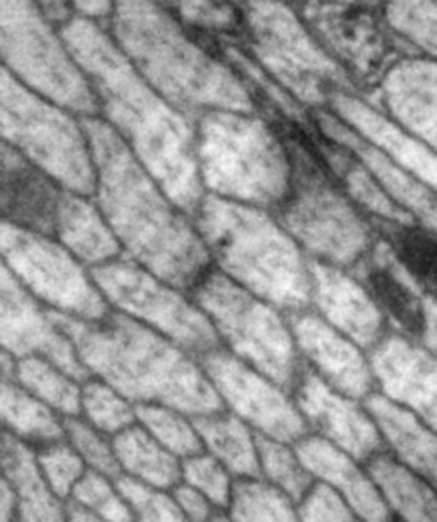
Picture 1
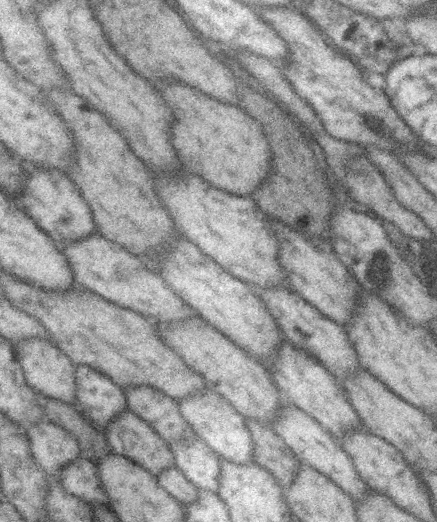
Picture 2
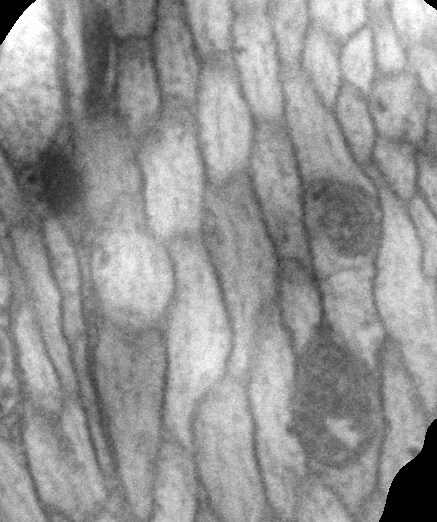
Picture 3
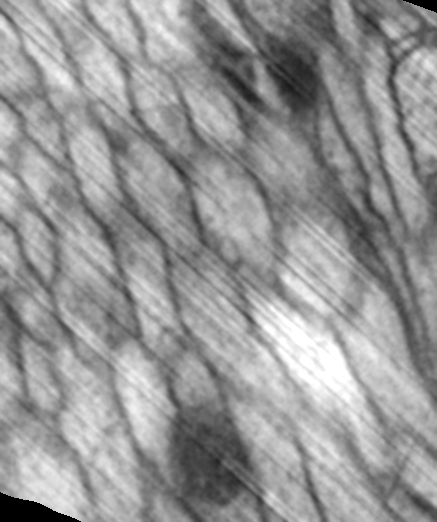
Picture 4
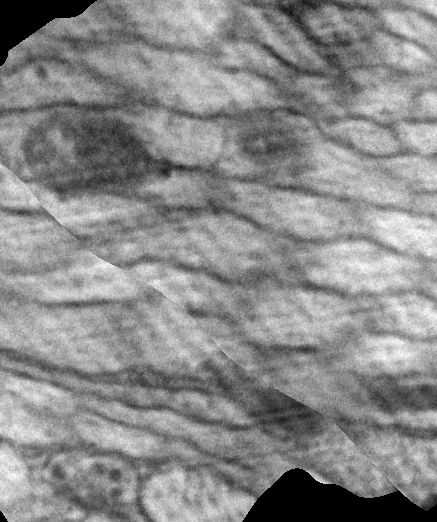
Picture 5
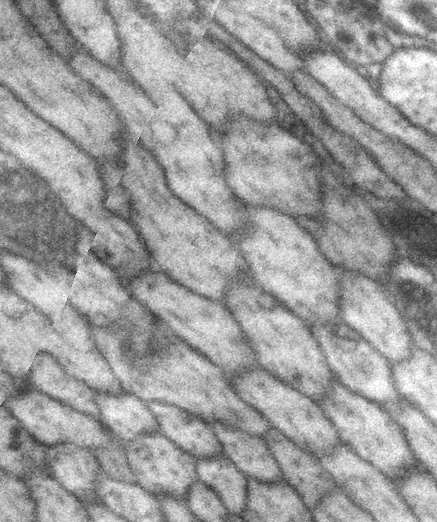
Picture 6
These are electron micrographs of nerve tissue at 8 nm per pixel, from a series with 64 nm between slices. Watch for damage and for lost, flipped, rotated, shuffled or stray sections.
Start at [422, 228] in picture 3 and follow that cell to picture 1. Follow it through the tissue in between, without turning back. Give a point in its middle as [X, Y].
[42, 379]

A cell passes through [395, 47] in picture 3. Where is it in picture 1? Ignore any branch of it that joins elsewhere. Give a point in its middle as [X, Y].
[197, 505]

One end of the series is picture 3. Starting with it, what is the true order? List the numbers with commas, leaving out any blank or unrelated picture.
3, 5, 6, 4, 1, 2

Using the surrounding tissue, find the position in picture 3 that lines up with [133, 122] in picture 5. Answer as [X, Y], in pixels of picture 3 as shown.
[366, 360]

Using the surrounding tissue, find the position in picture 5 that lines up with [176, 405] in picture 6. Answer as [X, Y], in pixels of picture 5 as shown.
[329, 142]

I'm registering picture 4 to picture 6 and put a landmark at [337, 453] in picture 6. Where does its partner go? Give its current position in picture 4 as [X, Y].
[64, 87]

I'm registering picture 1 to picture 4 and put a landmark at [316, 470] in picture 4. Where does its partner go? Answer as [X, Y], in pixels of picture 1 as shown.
[56, 97]

